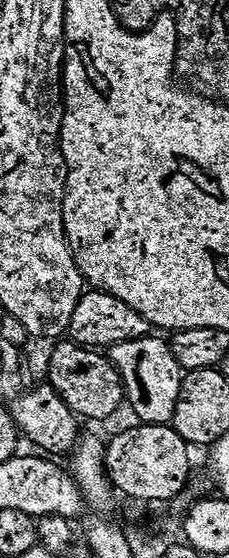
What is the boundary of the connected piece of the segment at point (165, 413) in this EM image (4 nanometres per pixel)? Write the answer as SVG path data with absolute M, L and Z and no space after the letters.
M148 334L143 338L136 338L134 341L120 342L119 345L110 349L109 358L123 374L129 373L129 370L135 372L137 380L143 388L146 400L140 404L137 410L138 421L144 425L170 425L174 418L181 382L184 378L182 368L175 358L172 343L166 337Z

